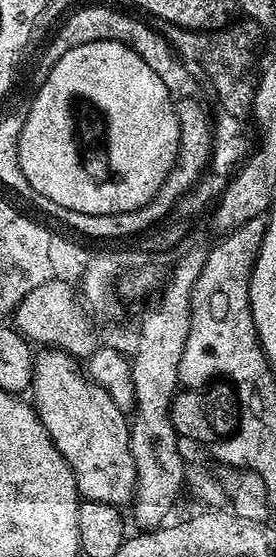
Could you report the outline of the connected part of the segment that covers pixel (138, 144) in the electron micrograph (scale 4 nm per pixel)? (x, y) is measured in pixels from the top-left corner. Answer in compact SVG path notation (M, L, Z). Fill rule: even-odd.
M108 40L89 42L87 45L69 50L65 58L57 61L47 76L42 77L41 84L43 85L40 86L39 93L31 100L31 109L24 129L21 130L19 146L20 168L28 179L32 193L44 195L45 198L57 202L59 206L87 215L113 215L145 206L157 194L178 158L179 128L171 89L165 86L165 82L161 82L161 78L157 78L157 74L153 74L153 70L149 70L149 66L145 66L145 62L141 62L141 58L133 49L121 42Z

